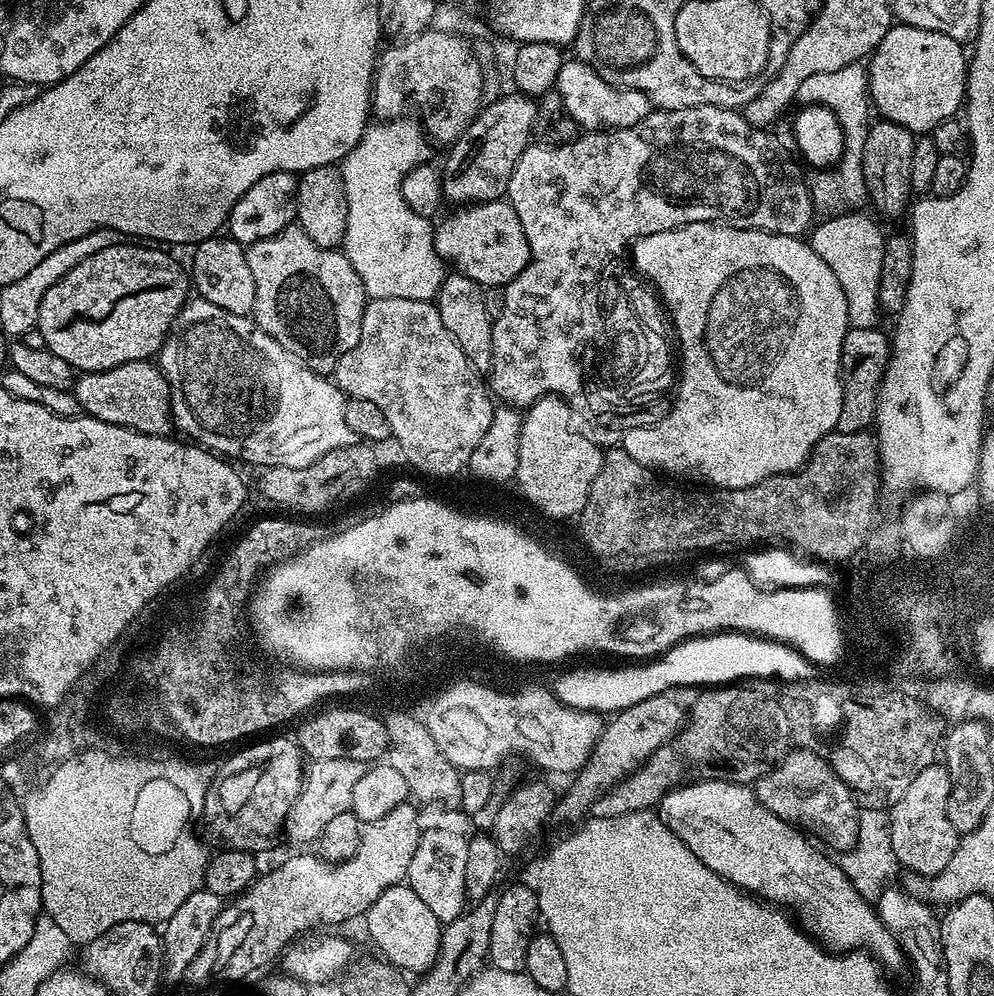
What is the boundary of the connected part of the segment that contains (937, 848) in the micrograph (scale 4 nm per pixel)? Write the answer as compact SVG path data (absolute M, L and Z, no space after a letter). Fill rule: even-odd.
M933 762L915 776L914 782L907 787L906 793L889 809L889 836L892 839L891 846L895 859L900 862L903 860L924 860L924 864L912 864L908 869L917 875L929 878L936 876L942 869L946 868L960 844L961 835L954 830L952 823L947 820L942 820L941 823L929 820L932 816L929 811L930 800L942 808L947 805L949 794L949 772L941 763ZM915 832L932 832L932 836L924 836L924 844L928 844L928 848L924 848L924 852L920 852L920 836L916 836ZM912 840L916 840L916 844L912 844ZM907 842L912 844L912 848L904 848L904 844Z

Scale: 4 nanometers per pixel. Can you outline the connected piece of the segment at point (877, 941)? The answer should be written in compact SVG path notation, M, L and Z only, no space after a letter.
M697 780L695 784L685 784L667 792L658 805L659 819L685 844L701 862L717 872L729 884L772 906L800 911L799 923L803 931L825 949L836 954L863 950L880 965L881 969L896 972L905 967L904 951L899 942L886 930L875 907L854 888L835 859L823 856L812 848L813 841L803 831L787 824L775 816L762 802L758 802L755 791L749 785L735 784L725 780Z

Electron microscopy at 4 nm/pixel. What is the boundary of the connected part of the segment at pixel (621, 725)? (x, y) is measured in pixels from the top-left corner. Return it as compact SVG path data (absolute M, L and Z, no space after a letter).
M663 693L646 698L615 713L605 723L598 742L592 748L590 758L571 779L572 786L563 793L568 804L576 808L576 812L586 816L601 793L624 779L637 765L644 763L654 750L667 744L679 732L686 718L686 710L671 696L673 695Z

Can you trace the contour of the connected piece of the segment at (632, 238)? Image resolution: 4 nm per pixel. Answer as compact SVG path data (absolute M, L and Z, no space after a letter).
M694 106L693 108L683 108L682 110L670 110L665 112L663 110L654 110L646 118L642 118L642 122L638 122L634 126L629 128L614 128L611 132L590 132L581 135L579 138L573 138L567 142L532 142L529 143L527 150L522 154L522 158L518 158L518 162L514 166L514 174L510 178L508 183L508 191L506 193L507 203L511 204L513 210L518 214L518 222L522 222L522 230L526 234L526 242L528 243L528 249L532 255L531 260L528 261L528 265L517 274L512 281L503 289L504 305L502 306L502 314L495 317L492 322L492 367L487 373L486 380L490 385L490 392L497 401L503 402L505 405L511 405L515 409L527 410L532 407L535 400L541 400L544 396L559 396L560 399L568 401L568 407L572 409L573 413L577 417L585 416L588 420L600 419L602 423L608 424L618 414L618 407L613 404L612 401L605 399L605 395L602 392L601 387L598 387L595 383L585 381L580 384L580 372L583 372L583 361L580 360L580 356L583 355L583 347L587 344L587 340L592 337L592 293L591 285L595 281L596 277L601 274L601 270L604 266L611 265L613 261L617 259L619 252L629 247L633 242L640 240L644 236L650 234L658 234L659 232L665 232L671 228L681 228L684 224L693 224L694 222L702 222L707 220L709 222L724 221L732 225L733 228L757 228L759 232L777 232L783 236L798 236L803 237L805 233L813 227L814 219L812 220L812 214L814 215L814 207L812 203L812 194L809 185L804 184L804 176L800 173L800 168L794 161L788 160L788 152L784 149L784 144L778 137L772 133L772 130L768 128L755 128L749 120L744 117L743 111L734 108L719 108L718 106Z

